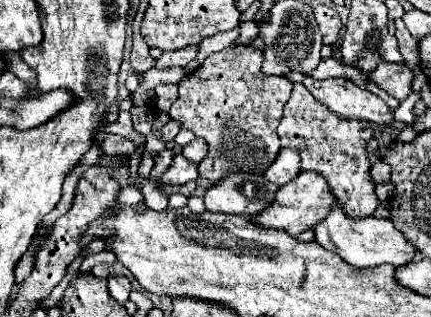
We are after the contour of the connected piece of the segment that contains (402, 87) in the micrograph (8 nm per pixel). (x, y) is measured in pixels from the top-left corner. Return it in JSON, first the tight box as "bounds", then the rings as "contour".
{"bounds":[368,62,414,100],"contour":[[[382,62],[372,74],[368,74],[368,78],[398,100],[406,100],[412,94],[414,74],[406,64]]]}

